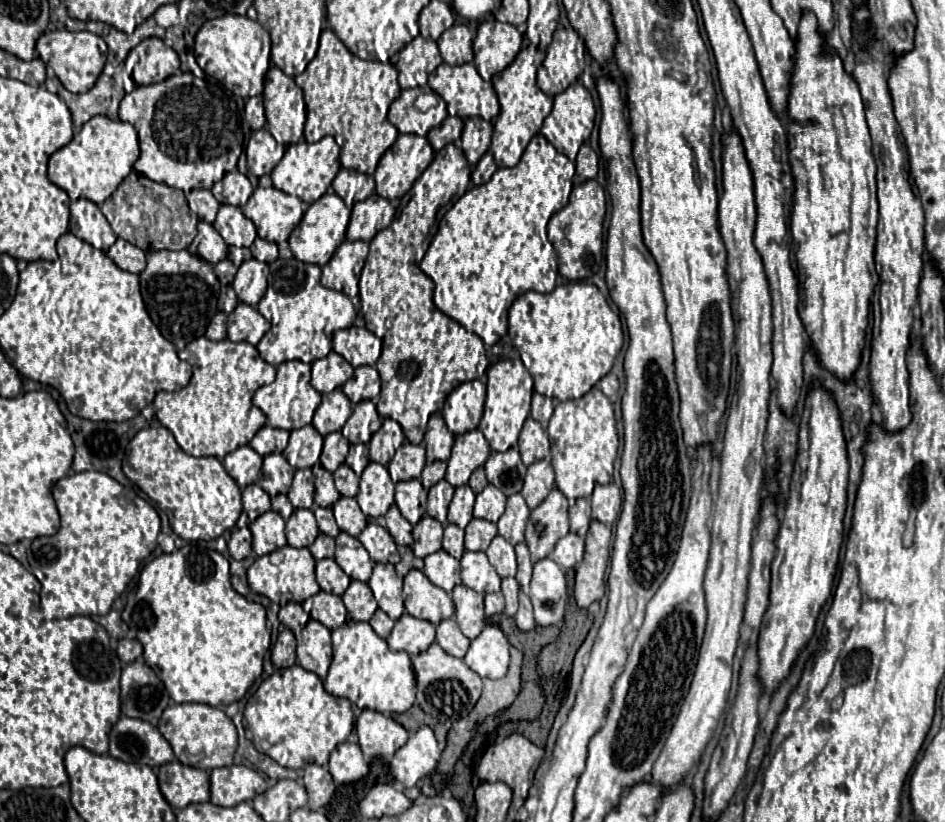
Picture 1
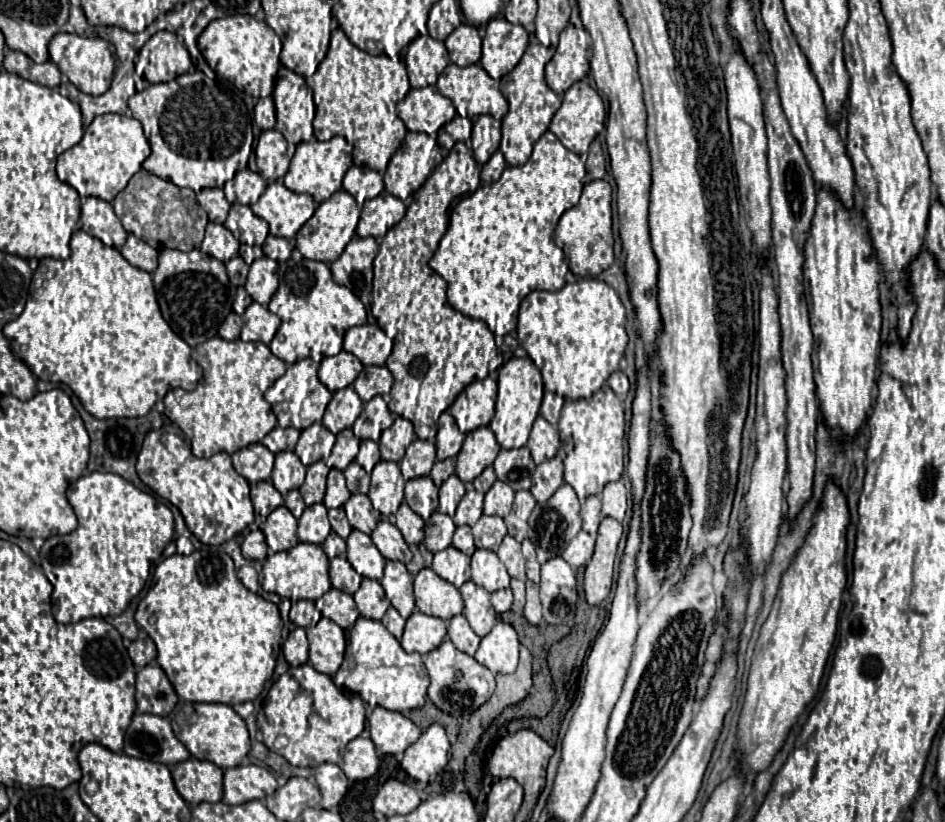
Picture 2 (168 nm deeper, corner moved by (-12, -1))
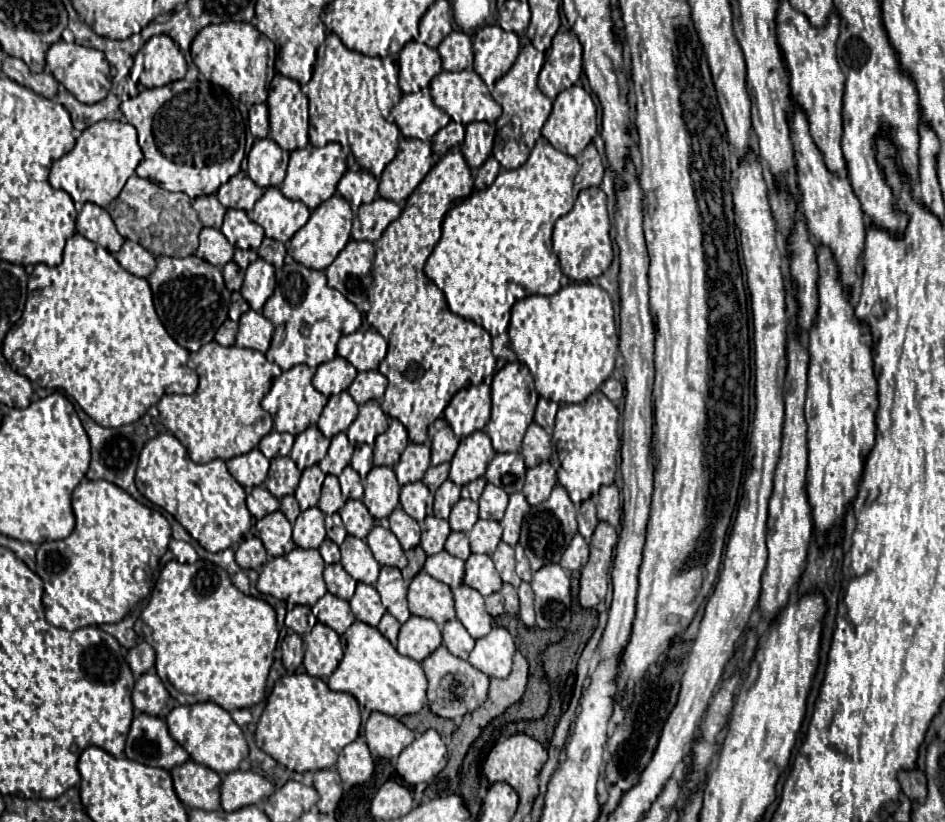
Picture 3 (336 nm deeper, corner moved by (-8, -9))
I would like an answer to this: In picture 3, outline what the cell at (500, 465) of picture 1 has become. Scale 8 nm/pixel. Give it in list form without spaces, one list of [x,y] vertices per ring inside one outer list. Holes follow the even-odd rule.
[[[506,452],[506,454],[496,454],[494,460],[488,464],[486,480],[508,494],[514,494],[522,490],[524,474],[526,474],[526,466],[522,454]]]

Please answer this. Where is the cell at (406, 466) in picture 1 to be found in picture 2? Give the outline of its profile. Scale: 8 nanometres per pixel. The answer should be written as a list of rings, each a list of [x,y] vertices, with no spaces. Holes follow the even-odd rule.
[[[414,440],[408,448],[404,458],[400,460],[400,470],[404,480],[428,476],[436,462],[436,446],[426,440]]]

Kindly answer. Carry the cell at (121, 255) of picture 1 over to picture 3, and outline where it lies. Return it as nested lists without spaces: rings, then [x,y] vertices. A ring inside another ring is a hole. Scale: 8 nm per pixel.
[[[126,240],[122,244],[116,260],[122,264],[124,270],[128,270],[130,274],[140,276],[140,278],[150,276],[150,272],[156,268],[154,256],[148,250],[144,250],[138,242],[132,242],[132,240]]]

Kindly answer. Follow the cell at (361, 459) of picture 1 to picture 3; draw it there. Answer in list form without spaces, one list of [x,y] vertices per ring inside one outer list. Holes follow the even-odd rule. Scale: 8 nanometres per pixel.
[[[362,444],[362,448],[356,448],[350,466],[352,466],[362,478],[366,478],[366,474],[368,474],[370,468],[372,468],[372,448],[366,448],[366,444]]]

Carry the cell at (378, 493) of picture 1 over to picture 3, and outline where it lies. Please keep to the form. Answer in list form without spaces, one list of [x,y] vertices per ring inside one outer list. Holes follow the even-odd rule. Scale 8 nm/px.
[[[374,466],[364,480],[364,504],[374,518],[386,518],[398,506],[400,484],[394,470],[388,466]]]

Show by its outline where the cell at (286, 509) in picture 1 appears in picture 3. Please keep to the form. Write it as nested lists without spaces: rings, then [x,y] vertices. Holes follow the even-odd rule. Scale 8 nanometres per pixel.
[[[284,496],[284,498],[280,498],[280,512],[282,512],[290,522],[294,522],[296,516],[300,514],[300,508],[298,508],[296,498],[294,498],[294,496]]]

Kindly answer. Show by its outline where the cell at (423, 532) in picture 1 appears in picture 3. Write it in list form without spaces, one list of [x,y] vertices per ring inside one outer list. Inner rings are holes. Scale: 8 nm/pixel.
[[[426,516],[420,545],[426,554],[430,554],[430,556],[438,554],[440,550],[444,550],[448,534],[450,534],[450,524],[446,520],[436,518],[436,516]]]

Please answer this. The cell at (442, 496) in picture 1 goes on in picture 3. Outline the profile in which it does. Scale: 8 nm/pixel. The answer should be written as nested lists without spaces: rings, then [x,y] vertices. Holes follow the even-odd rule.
[[[446,480],[434,494],[434,516],[448,518],[452,506],[460,500],[460,486],[456,486],[452,480]]]

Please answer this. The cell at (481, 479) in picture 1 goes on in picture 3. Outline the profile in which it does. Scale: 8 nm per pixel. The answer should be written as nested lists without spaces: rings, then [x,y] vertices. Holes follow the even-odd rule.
[[[478,478],[478,480],[474,480],[462,488],[462,496],[468,496],[470,500],[478,500],[484,486],[486,486],[486,478]]]

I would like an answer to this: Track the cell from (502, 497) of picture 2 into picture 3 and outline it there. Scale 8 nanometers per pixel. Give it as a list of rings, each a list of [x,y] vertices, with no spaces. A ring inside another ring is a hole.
[[[488,482],[480,496],[480,518],[500,522],[504,516],[506,504],[508,504],[508,494],[502,488]]]

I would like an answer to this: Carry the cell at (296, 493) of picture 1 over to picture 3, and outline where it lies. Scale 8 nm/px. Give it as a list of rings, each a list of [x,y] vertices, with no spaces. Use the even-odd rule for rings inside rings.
[[[316,464],[302,472],[300,484],[298,484],[296,494],[294,494],[298,504],[300,504],[300,510],[308,510],[308,508],[318,504],[322,482],[324,482],[324,472]]]

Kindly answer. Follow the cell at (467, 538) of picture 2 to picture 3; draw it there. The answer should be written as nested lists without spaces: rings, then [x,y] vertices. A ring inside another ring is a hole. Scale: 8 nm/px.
[[[450,532],[446,546],[444,546],[452,556],[458,556],[462,560],[466,560],[470,556],[470,542],[468,542],[468,534],[466,532]]]

